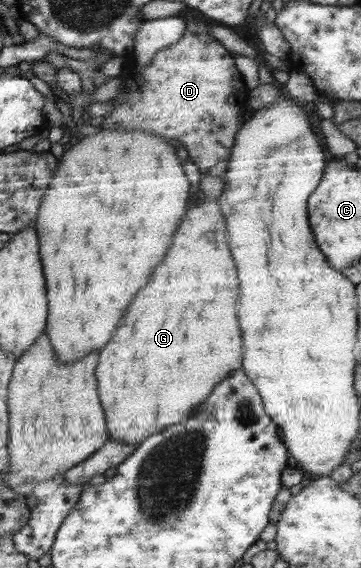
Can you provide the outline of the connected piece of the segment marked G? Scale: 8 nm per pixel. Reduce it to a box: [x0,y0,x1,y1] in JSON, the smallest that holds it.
[95,200,242,445]

